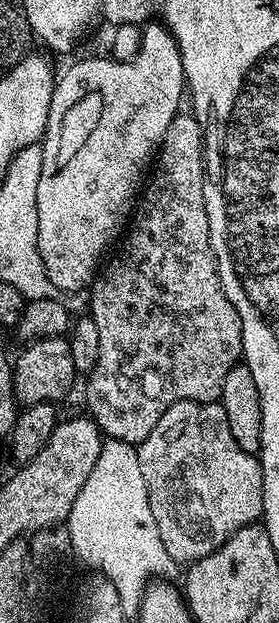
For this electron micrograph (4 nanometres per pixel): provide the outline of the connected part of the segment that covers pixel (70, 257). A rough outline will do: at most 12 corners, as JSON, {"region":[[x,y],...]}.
{"region":[[144,24],[54,82],[39,257],[86,290],[187,90]]}

